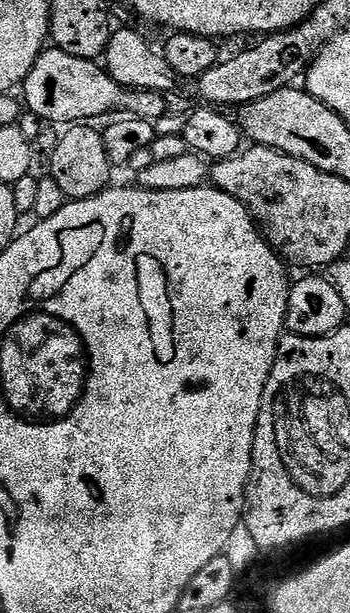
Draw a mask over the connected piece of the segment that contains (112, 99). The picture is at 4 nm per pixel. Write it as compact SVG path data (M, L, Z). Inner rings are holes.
M46 47L40 58L31 66L23 85L23 104L43 122L54 120L60 126L93 122L96 116L105 116L116 108L126 108L126 113L141 120L160 121L165 112L166 97L159 92L138 92L120 88L96 60L74 58L63 50Z

